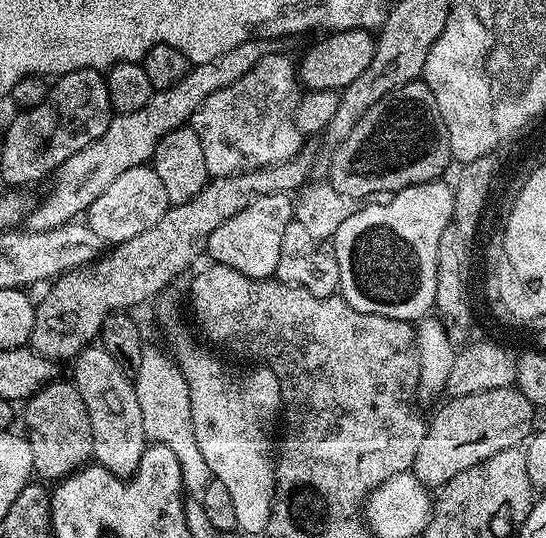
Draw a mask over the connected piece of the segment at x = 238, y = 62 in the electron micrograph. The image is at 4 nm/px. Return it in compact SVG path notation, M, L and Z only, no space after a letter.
M247 40L241 46L229 50L221 58L194 65L187 71L185 78L181 78L181 82L156 91L152 95L150 102L145 106L141 106L141 110L133 110L133 114L116 115L111 119L105 134L101 134L99 140L94 140L89 146L77 150L77 154L73 154L73 158L66 160L54 173L53 180L56 180L56 184L52 186L51 193L36 208L34 205L30 209L25 221L26 227L32 232L44 232L62 224L70 224L76 218L82 217L89 205L100 196L101 190L107 189L115 179L121 174L125 174L125 170L133 170L137 166L147 164L155 155L157 142L161 142L161 138L165 138L165 134L169 134L169 130L184 127L190 121L191 115L203 105L205 98L209 98L209 94L217 94L217 90L221 90L225 86L229 86L243 78L263 55L265 55L264 41Z

